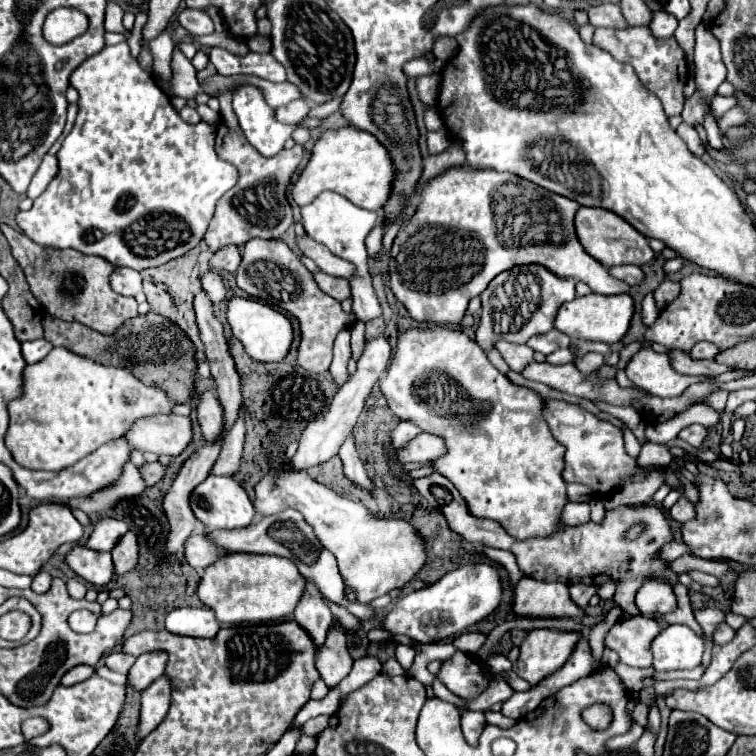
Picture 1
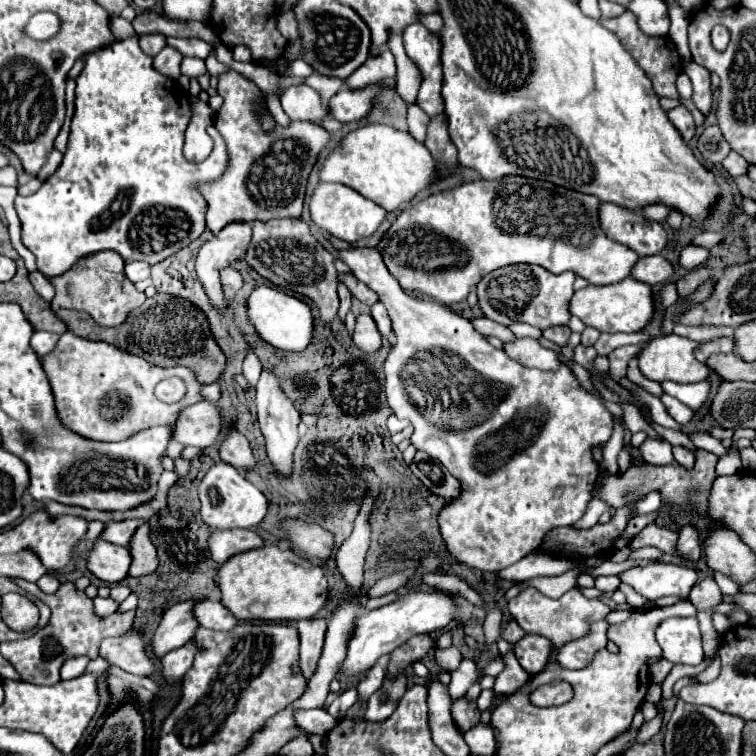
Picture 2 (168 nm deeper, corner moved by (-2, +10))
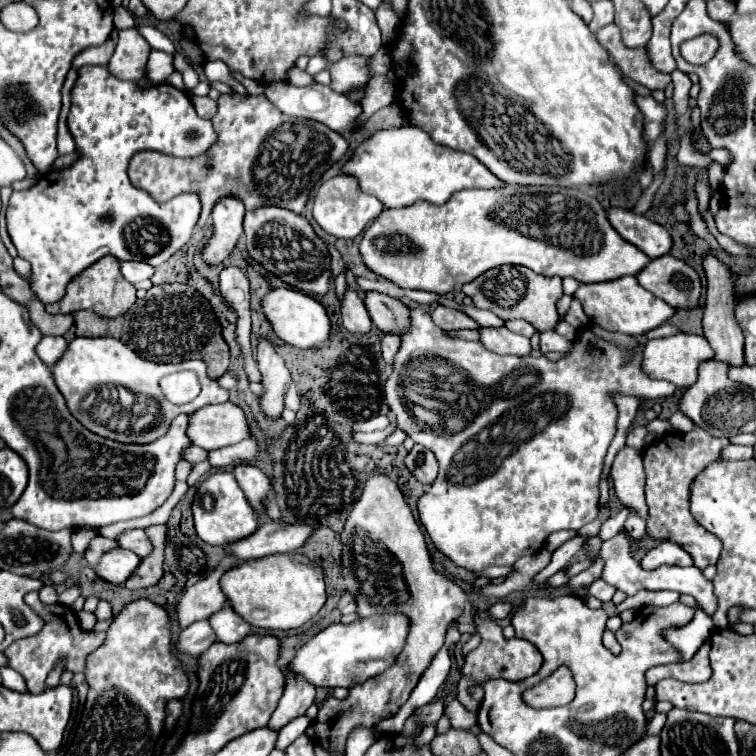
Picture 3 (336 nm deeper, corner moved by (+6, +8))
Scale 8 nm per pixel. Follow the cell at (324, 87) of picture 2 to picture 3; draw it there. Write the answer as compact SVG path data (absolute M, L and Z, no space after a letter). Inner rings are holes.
M348 56L332 66L330 88L334 92L348 92L356 86L362 86L370 80L368 76L368 58Z

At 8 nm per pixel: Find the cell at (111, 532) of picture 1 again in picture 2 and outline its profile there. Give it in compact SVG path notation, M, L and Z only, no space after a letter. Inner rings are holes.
M124 520L124 522L112 522L106 526L104 534L100 536L102 540L110 542L110 544L118 544L118 546L124 546L128 548L130 546L130 540L132 540L132 534L136 532L136 528L140 526L142 522L140 520Z

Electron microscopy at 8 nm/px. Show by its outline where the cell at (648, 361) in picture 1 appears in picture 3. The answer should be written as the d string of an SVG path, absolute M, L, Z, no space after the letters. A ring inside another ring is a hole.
M674 334L668 338L648 340L642 352L642 372L652 380L668 380L672 384L694 384L696 382L696 368L698 362L712 358L714 352L704 336L696 334Z

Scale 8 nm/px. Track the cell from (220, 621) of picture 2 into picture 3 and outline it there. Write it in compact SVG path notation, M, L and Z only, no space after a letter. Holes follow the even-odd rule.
M224 606L218 612L214 612L208 618L208 624L212 626L216 638L224 644L234 644L242 640L248 632L252 632L250 624L244 624L244 620L240 620L240 616L236 616L236 612L232 612L230 606Z

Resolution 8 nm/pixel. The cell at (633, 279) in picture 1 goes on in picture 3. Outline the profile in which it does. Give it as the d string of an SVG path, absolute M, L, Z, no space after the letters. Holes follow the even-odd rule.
M668 254L650 260L642 272L636 274L636 280L642 288L674 308L694 306L702 292L698 274L686 262Z

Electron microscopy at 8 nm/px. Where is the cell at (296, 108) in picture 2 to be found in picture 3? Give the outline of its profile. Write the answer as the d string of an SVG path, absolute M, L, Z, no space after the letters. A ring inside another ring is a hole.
M272 82L272 84L264 86L264 96L286 116L314 120L336 132L344 132L344 134L350 134L356 128L356 118L362 112L360 106L352 104L348 98L332 92L328 86L322 86L322 84L308 84L308 86L298 88L298 86L286 84L286 82Z

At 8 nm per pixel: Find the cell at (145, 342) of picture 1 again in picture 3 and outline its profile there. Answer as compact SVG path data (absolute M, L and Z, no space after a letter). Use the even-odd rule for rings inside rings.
M162 284L148 290L150 296L138 300L126 314L118 318L100 318L94 312L80 310L74 312L76 336L112 336L128 344L138 356L158 364L182 362L188 358L200 358L208 364L208 376L220 378L230 364L228 346L222 340L220 324L208 304L192 286L188 284Z

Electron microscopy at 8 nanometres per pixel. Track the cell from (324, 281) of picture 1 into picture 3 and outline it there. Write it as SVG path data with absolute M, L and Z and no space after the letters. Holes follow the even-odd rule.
M370 290L364 292L364 304L378 330L400 334L408 328L408 308L400 300Z

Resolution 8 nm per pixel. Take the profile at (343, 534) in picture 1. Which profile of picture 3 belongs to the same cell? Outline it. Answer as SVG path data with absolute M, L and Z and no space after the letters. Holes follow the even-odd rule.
M260 340L256 362L262 374L262 386L264 386L264 392L258 398L260 410L264 412L266 418L280 420L284 410L284 396L288 392L288 384L292 382L290 372L268 340Z

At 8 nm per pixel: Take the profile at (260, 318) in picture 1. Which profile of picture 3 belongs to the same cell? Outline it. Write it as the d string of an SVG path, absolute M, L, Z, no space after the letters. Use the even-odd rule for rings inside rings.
M290 288L270 290L262 298L262 310L264 310L264 316L270 322L274 334L290 346L318 348L330 336L330 320L328 320L324 306L320 302L316 302L312 296L302 294L298 290L290 290Z

